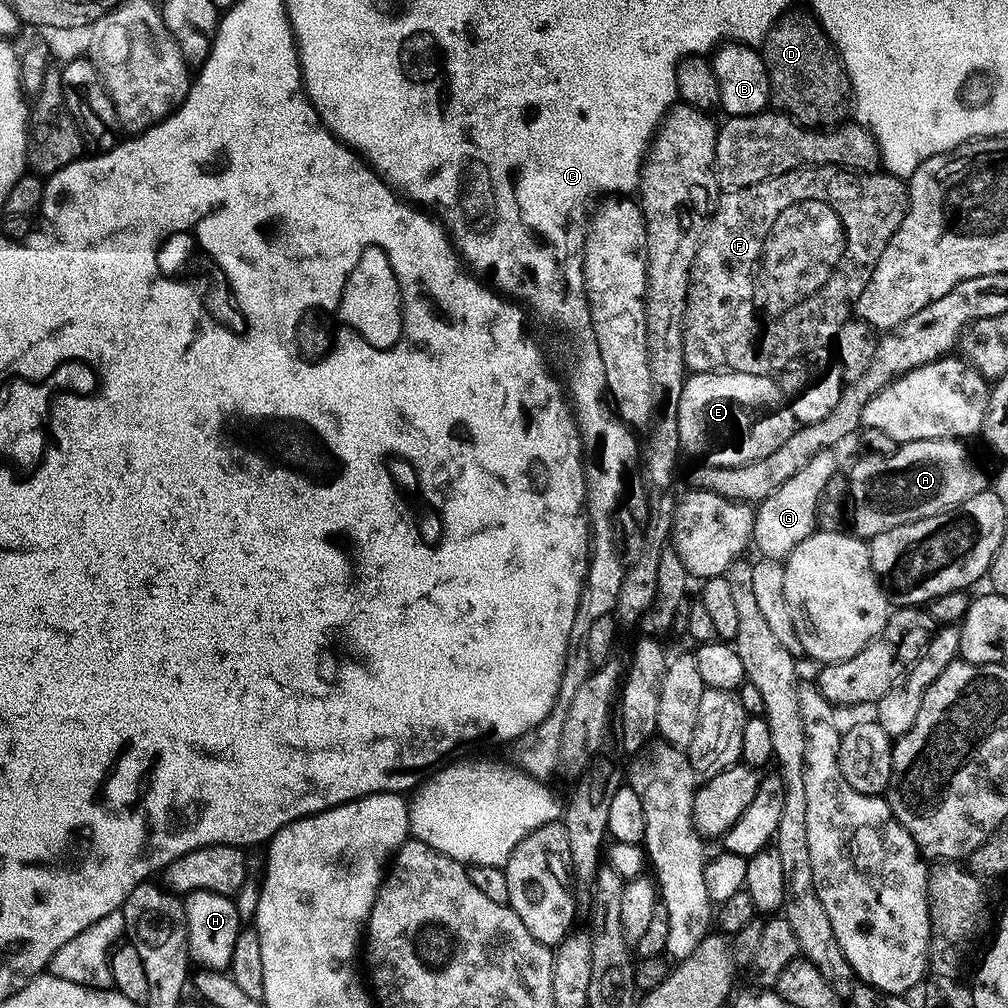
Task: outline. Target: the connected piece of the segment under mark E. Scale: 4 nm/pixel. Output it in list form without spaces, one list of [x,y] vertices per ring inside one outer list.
[[[701,372],[689,375],[680,399],[680,443],[683,451],[701,456],[705,465],[713,468],[745,468],[747,464],[770,458],[796,431],[789,401],[783,387],[771,376],[755,376],[741,372]]]

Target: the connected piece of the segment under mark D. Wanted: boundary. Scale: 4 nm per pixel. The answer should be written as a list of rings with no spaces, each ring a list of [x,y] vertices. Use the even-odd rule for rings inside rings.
[[[788,14],[780,19],[762,45],[763,60],[772,92],[771,103],[775,111],[783,112],[803,128],[824,130],[829,126],[839,125],[847,117],[844,115],[847,112],[849,115],[850,112],[850,81],[844,61],[841,60],[832,39],[824,33],[824,28],[815,19],[803,20],[800,16],[792,15]]]

